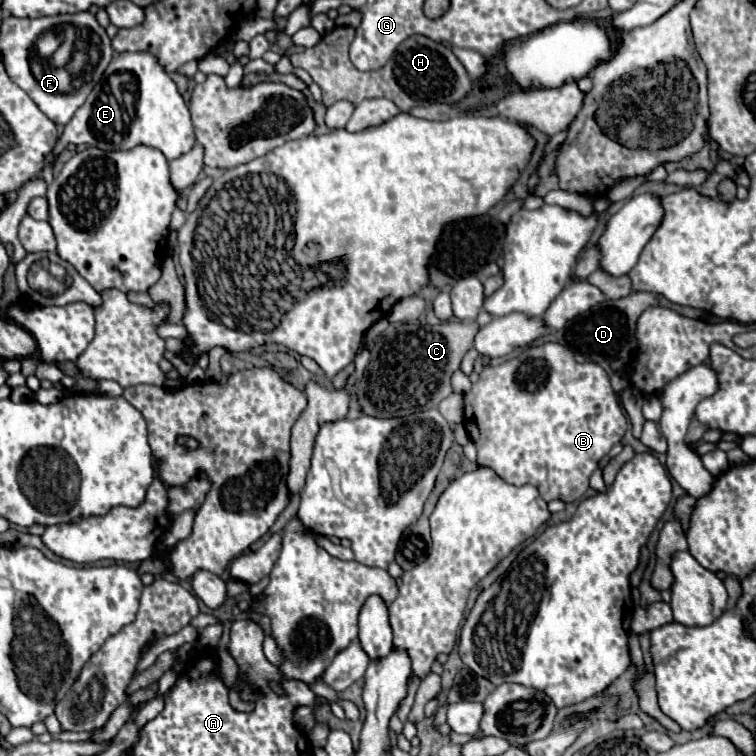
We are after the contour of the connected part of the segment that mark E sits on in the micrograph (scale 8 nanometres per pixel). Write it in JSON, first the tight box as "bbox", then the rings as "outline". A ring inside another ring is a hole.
{"bbox":[44,52,196,164],"outline":[[[124,52],[114,54],[102,80],[94,86],[74,118],[64,126],[54,150],[44,156],[44,162],[54,164],[68,144],[88,144],[106,152],[130,150],[144,144],[160,150],[166,160],[172,162],[192,150],[196,136],[188,106],[158,60],[148,52]]]}

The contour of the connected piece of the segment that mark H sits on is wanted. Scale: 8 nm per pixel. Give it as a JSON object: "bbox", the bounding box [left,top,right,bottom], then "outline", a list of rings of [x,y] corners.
{"bbox":[290,26,472,112],"outline":[[[336,26],[332,32],[322,36],[320,44],[290,56],[292,66],[304,68],[320,86],[324,106],[332,106],[338,100],[348,100],[358,106],[366,98],[388,98],[402,112],[408,112],[414,106],[456,104],[470,92],[472,80],[462,62],[452,54],[448,46],[434,42],[426,36],[410,36],[408,40],[404,40],[394,54],[394,60],[390,60],[380,70],[356,70],[348,58],[348,46],[354,40],[354,32],[356,30],[352,26]]]}

